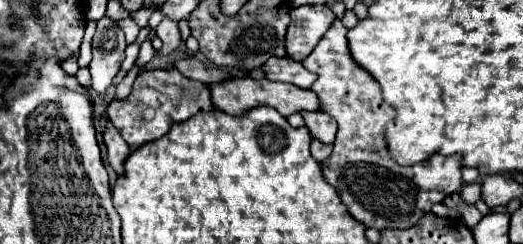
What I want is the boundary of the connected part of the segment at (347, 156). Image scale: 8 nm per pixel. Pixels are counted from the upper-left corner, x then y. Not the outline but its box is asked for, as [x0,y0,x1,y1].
[302,18,462,228]

